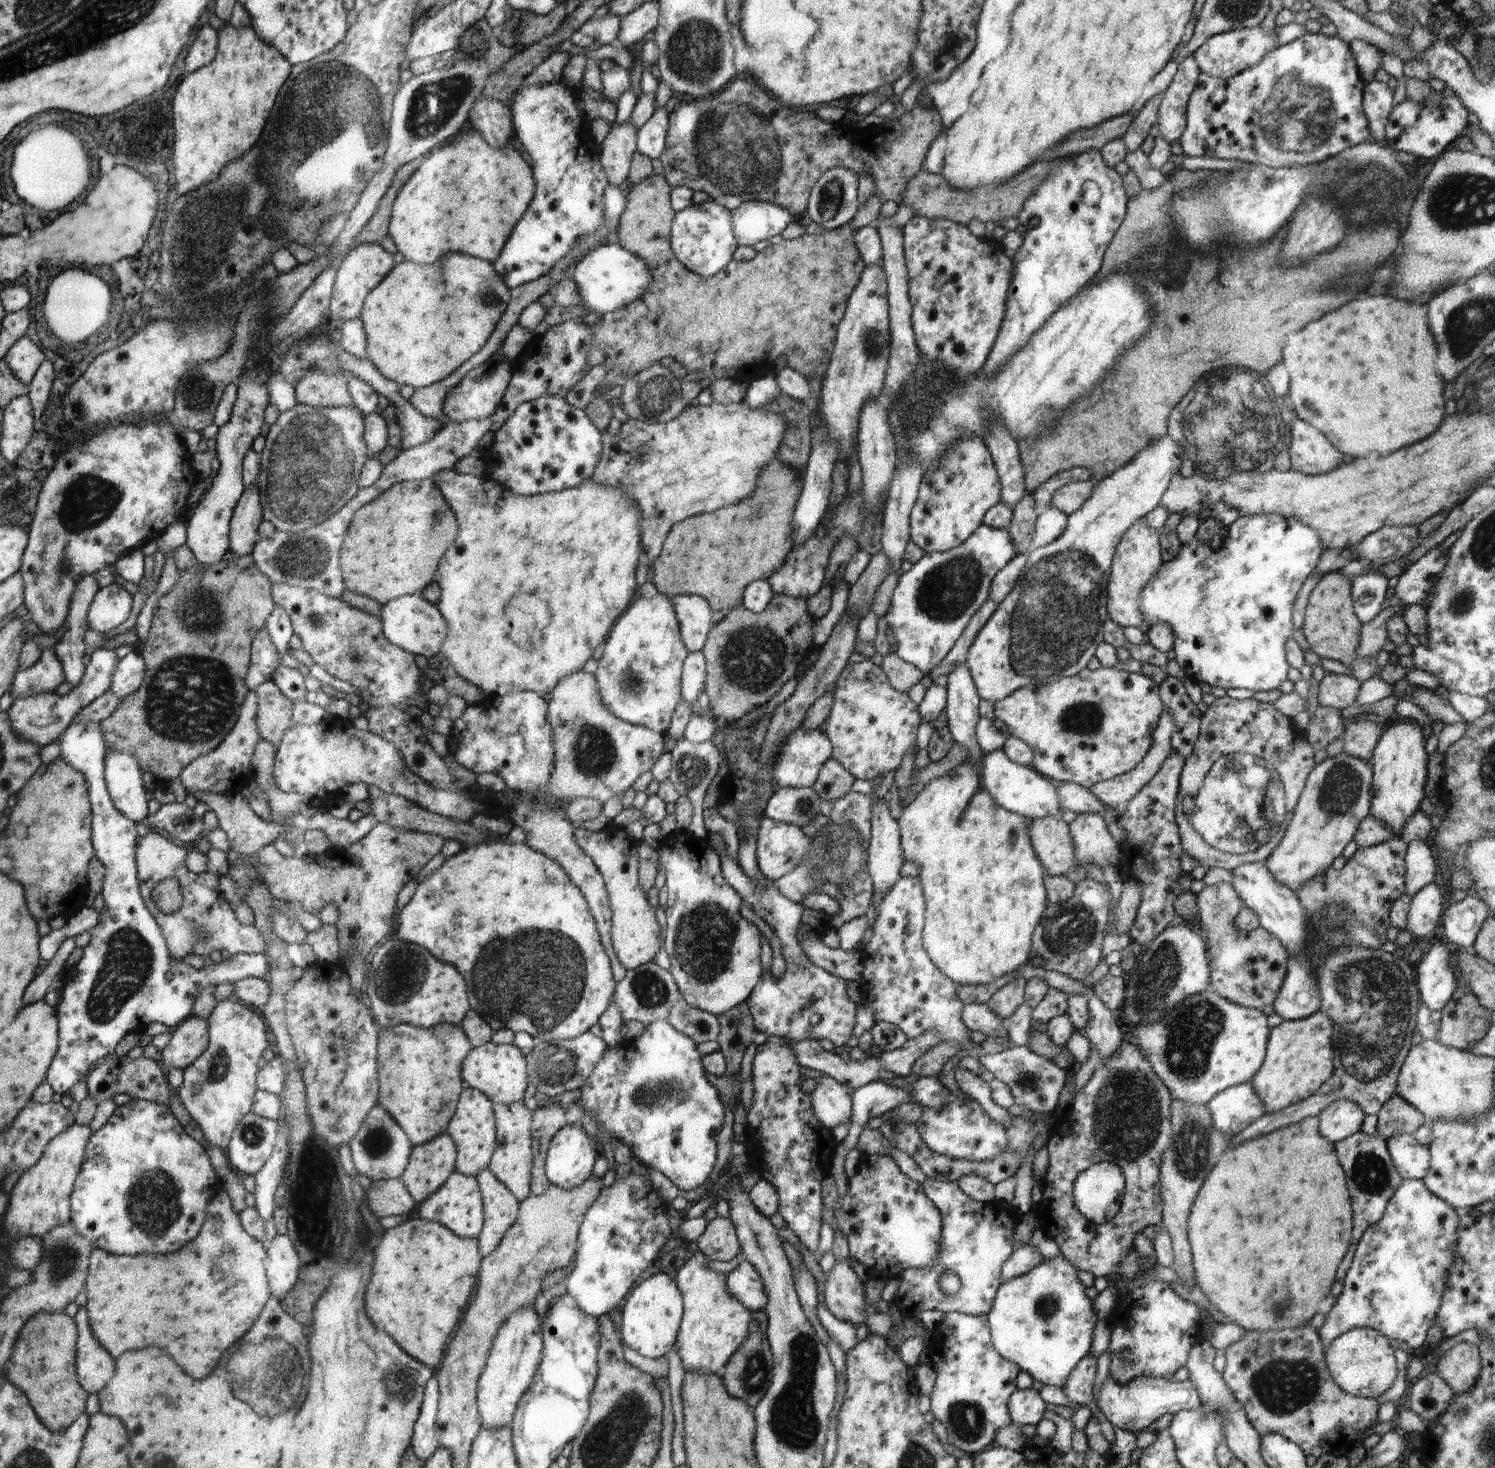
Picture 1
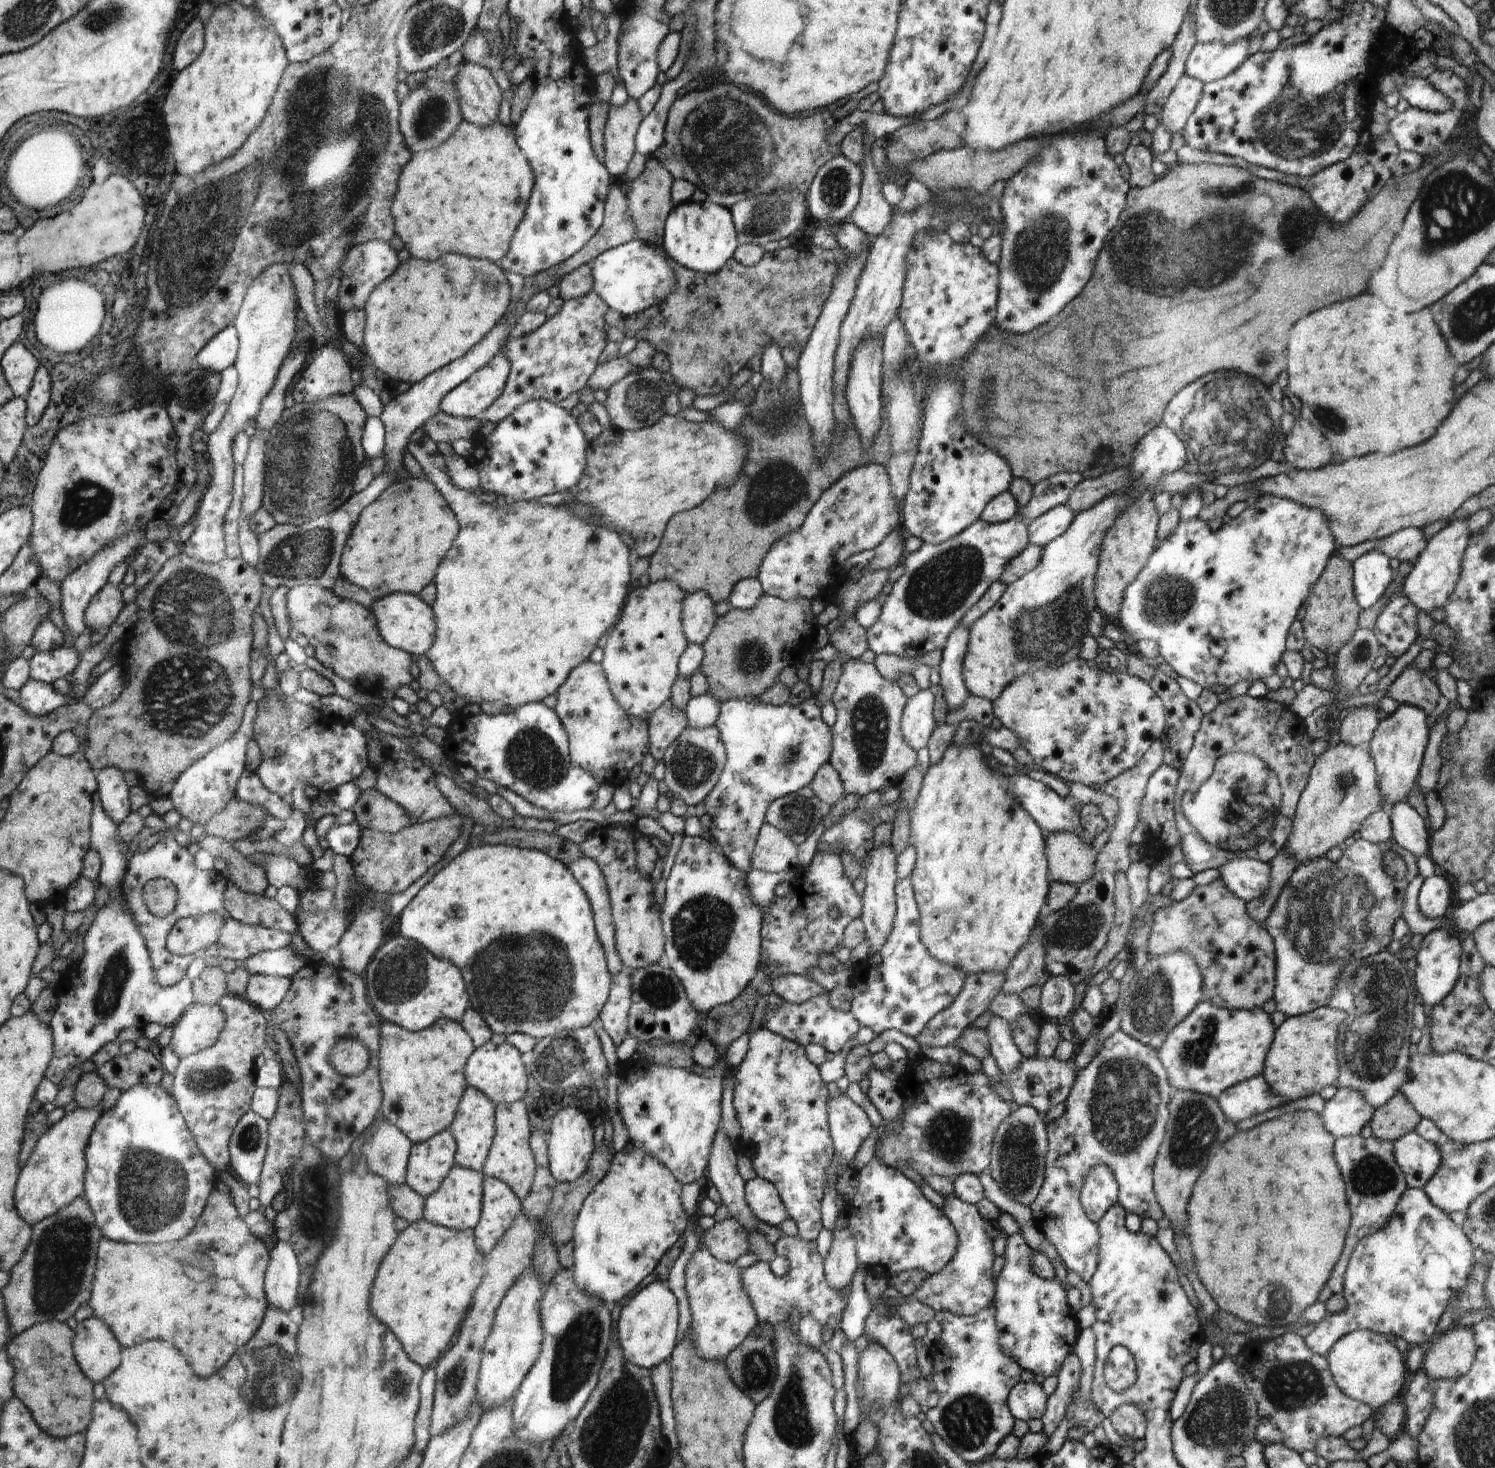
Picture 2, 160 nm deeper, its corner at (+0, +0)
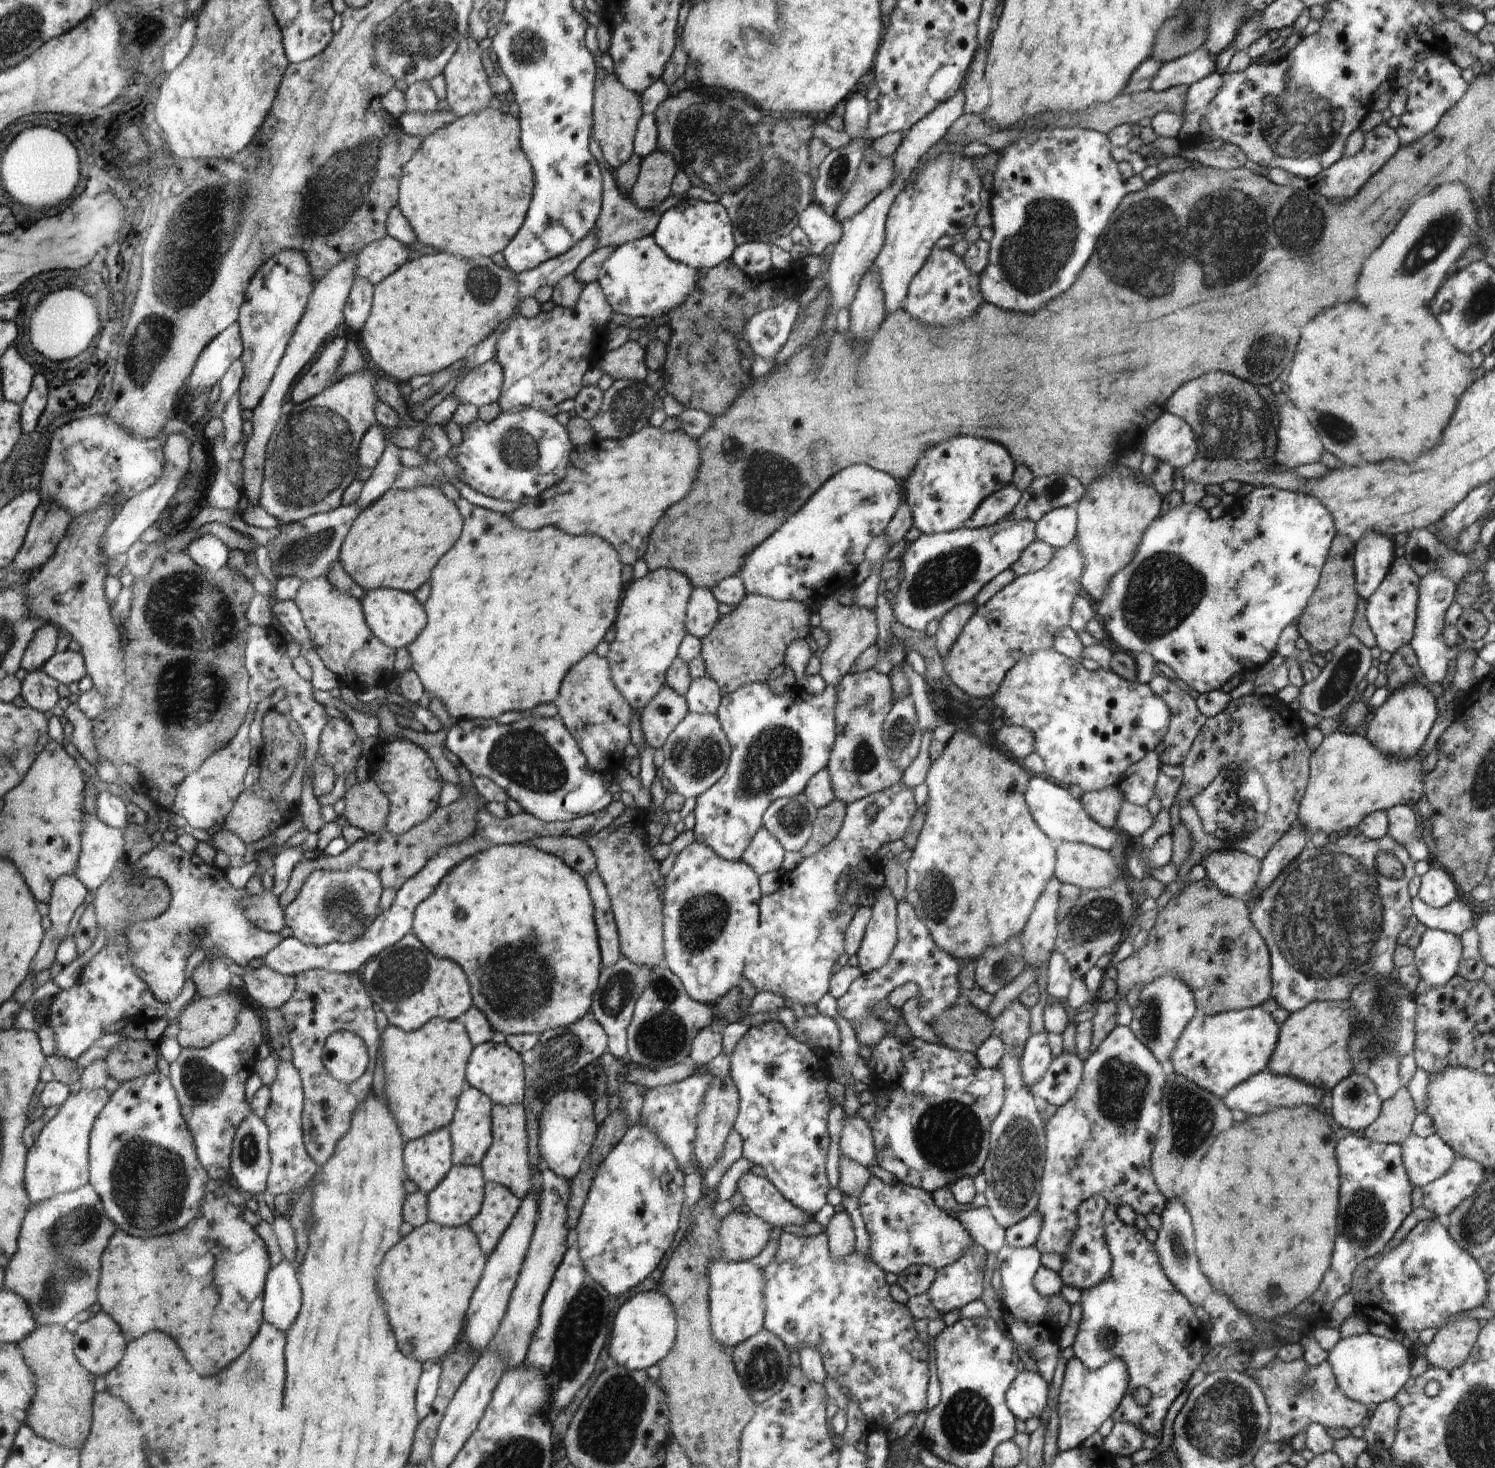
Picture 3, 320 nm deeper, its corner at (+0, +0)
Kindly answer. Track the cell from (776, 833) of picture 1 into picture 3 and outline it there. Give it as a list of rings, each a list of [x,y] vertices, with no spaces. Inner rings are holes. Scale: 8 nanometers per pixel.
[[[763,826],[751,840],[750,846],[743,852],[742,859],[751,865],[760,875],[779,870],[784,858],[784,847],[775,835]]]

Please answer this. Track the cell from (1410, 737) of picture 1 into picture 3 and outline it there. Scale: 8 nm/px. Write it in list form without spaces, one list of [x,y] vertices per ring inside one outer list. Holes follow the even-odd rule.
[[[1412,681],[1394,689],[1374,712],[1368,723],[1366,738],[1385,755],[1404,757],[1416,754],[1423,748],[1428,733],[1438,716],[1437,698],[1420,681]]]

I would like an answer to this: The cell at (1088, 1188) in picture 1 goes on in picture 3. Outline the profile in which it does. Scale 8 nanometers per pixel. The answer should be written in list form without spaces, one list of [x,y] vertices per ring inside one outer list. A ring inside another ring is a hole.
[[[1094,1194],[1092,1198],[1086,1199],[1079,1204],[1079,1226],[1076,1232],[1076,1245],[1068,1247],[1067,1251],[1062,1255],[1063,1266],[1058,1272],[1063,1279],[1064,1285],[1083,1291],[1102,1284],[1105,1278],[1110,1276],[1113,1262],[1106,1244],[1103,1223],[1103,1212],[1107,1206],[1104,1197],[1098,1194]]]

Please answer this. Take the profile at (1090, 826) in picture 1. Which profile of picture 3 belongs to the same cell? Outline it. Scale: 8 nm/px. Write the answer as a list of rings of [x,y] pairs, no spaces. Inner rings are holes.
[[[1112,785],[1099,791],[1084,793],[1081,796],[1087,812],[1103,827],[1115,828],[1117,826],[1118,811],[1125,800],[1121,790]]]

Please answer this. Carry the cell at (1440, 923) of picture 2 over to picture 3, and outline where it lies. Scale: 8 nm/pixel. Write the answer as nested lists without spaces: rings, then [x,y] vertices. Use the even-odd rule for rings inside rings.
[[[1417,896],[1411,899],[1413,915],[1427,929],[1438,929],[1460,936],[1474,926],[1477,917],[1464,901],[1454,899],[1442,908],[1424,904]]]

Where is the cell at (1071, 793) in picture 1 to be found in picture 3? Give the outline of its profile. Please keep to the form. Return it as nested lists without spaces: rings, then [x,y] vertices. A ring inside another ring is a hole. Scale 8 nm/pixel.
[[[1130,801],[1122,803],[1118,814],[1117,827],[1122,833],[1129,834],[1134,841],[1138,841],[1154,822],[1154,817],[1146,805],[1138,805]]]

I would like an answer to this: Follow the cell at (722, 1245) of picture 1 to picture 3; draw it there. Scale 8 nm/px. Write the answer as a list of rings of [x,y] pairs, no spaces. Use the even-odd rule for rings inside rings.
[[[732,1211],[721,1220],[719,1236],[724,1260],[738,1262],[754,1258],[770,1240],[772,1228],[750,1211]]]

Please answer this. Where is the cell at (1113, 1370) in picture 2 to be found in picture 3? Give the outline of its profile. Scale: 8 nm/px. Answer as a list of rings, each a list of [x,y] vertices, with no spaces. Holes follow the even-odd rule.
[[[1078,1357],[1067,1360],[1063,1384],[1056,1401],[1059,1416],[1057,1446],[1060,1451],[1079,1447],[1111,1417],[1127,1389],[1127,1370],[1120,1359],[1112,1359],[1104,1367],[1091,1371]]]

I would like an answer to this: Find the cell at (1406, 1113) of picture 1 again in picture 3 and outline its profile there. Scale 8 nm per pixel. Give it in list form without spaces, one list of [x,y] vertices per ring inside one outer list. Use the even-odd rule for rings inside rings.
[[[1406,1086],[1391,1099],[1383,1101],[1378,1118],[1365,1129],[1365,1137],[1377,1143],[1401,1145],[1410,1135],[1417,1110]]]

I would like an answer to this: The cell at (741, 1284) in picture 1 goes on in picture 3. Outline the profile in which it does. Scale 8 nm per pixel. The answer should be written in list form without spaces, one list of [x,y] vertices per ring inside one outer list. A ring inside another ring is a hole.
[[[785,1232],[780,1234],[776,1257],[768,1266],[762,1268],[765,1276],[766,1330],[779,1336],[780,1340],[784,1342],[788,1348],[796,1348],[799,1352],[802,1347],[817,1349],[827,1376],[834,1379],[834,1382],[841,1387],[841,1390],[847,1395],[848,1399],[851,1398],[858,1403],[859,1409],[863,1412],[867,1420],[867,1432],[880,1431],[890,1436],[889,1430],[886,1429],[888,1424],[892,1424],[894,1420],[898,1420],[902,1414],[908,1414],[908,1412],[922,1417],[922,1410],[926,1410],[926,1388],[928,1388],[928,1364],[926,1364],[926,1358],[928,1358],[929,1346],[922,1344],[922,1340],[916,1336],[914,1318],[912,1318],[913,1314],[910,1314],[910,1310],[908,1310],[908,1316],[906,1316],[907,1305],[894,1301],[890,1296],[890,1286],[888,1282],[886,1282],[886,1279],[884,1279],[886,1273],[875,1263],[873,1258],[869,1255],[869,1252],[865,1256],[862,1256],[855,1247],[851,1253],[834,1260],[832,1254],[829,1252],[828,1242],[829,1240],[825,1232],[811,1237],[797,1236],[794,1233]]]

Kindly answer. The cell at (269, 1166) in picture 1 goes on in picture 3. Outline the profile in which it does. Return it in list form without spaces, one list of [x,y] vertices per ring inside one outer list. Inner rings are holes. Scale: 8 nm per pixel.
[[[279,1059],[279,1068],[276,1073],[275,1082],[268,1088],[270,1089],[271,1104],[268,1107],[267,1115],[263,1121],[269,1130],[268,1144],[269,1155],[271,1158],[269,1173],[267,1176],[266,1192],[272,1196],[278,1194],[290,1195],[292,1190],[300,1188],[300,1168],[304,1168],[304,1188],[308,1182],[314,1178],[318,1172],[318,1166],[308,1156],[305,1149],[304,1140],[302,1140],[302,1126],[300,1126],[300,1116],[302,1116],[302,1084],[300,1084],[300,1075],[292,1061]]]

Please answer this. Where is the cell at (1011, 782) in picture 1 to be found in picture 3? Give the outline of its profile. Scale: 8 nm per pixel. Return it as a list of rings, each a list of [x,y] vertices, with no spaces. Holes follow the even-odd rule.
[[[1033,775],[1026,791],[1026,801],[1038,825],[1052,840],[1069,843],[1086,843],[1110,851],[1122,834],[1113,828],[1103,827],[1090,816],[1081,799],[1072,796],[1068,787],[1050,781],[1046,776]]]

